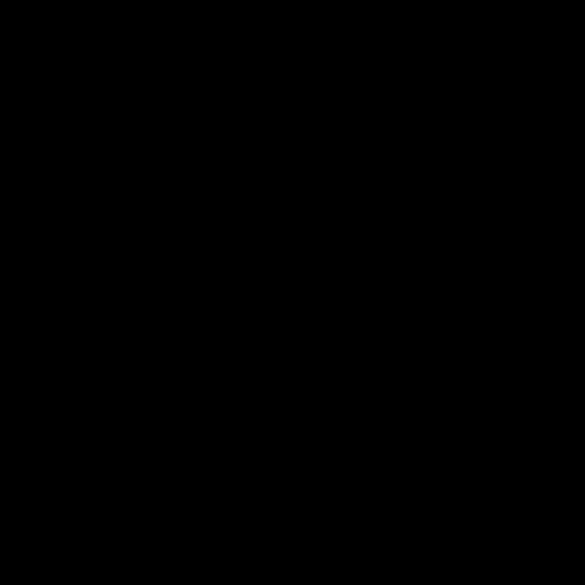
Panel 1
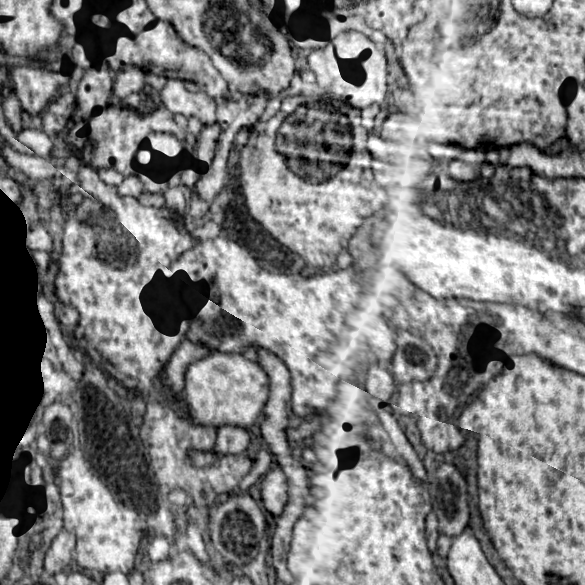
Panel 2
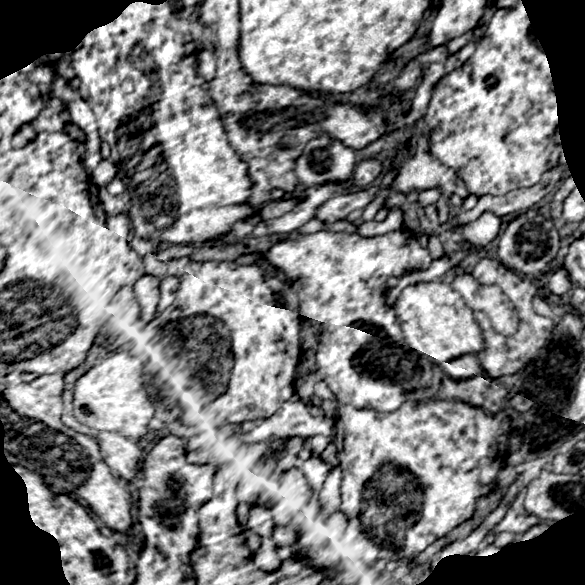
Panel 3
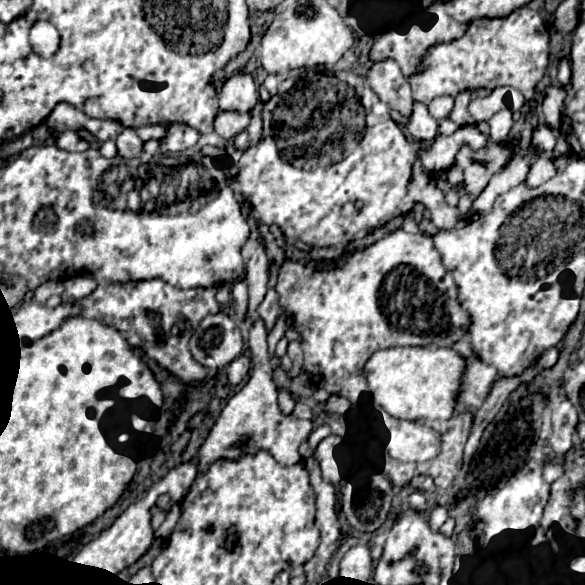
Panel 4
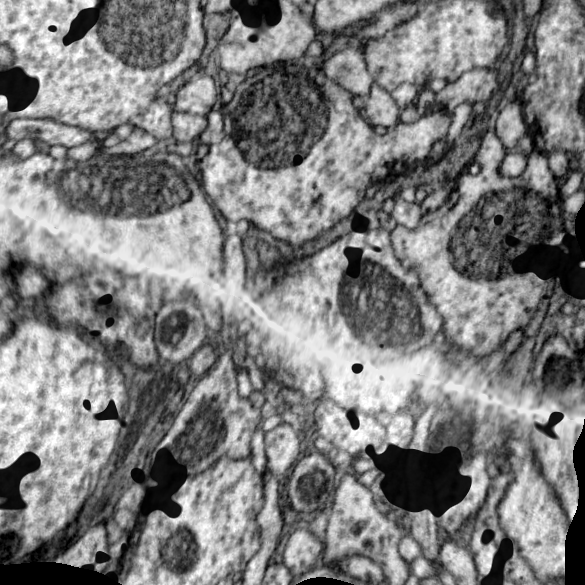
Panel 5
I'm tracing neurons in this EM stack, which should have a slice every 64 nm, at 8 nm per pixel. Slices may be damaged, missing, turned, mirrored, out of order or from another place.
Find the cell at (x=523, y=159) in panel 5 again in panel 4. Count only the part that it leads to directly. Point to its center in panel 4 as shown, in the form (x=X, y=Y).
(x=542, y=170)

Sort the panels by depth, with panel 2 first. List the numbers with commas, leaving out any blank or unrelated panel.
2, 3, 4, 5

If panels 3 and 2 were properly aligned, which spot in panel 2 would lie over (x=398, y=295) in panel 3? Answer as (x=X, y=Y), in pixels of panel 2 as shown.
(x=259, y=370)

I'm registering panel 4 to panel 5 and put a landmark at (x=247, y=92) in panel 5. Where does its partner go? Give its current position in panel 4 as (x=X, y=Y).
(x=286, y=91)

